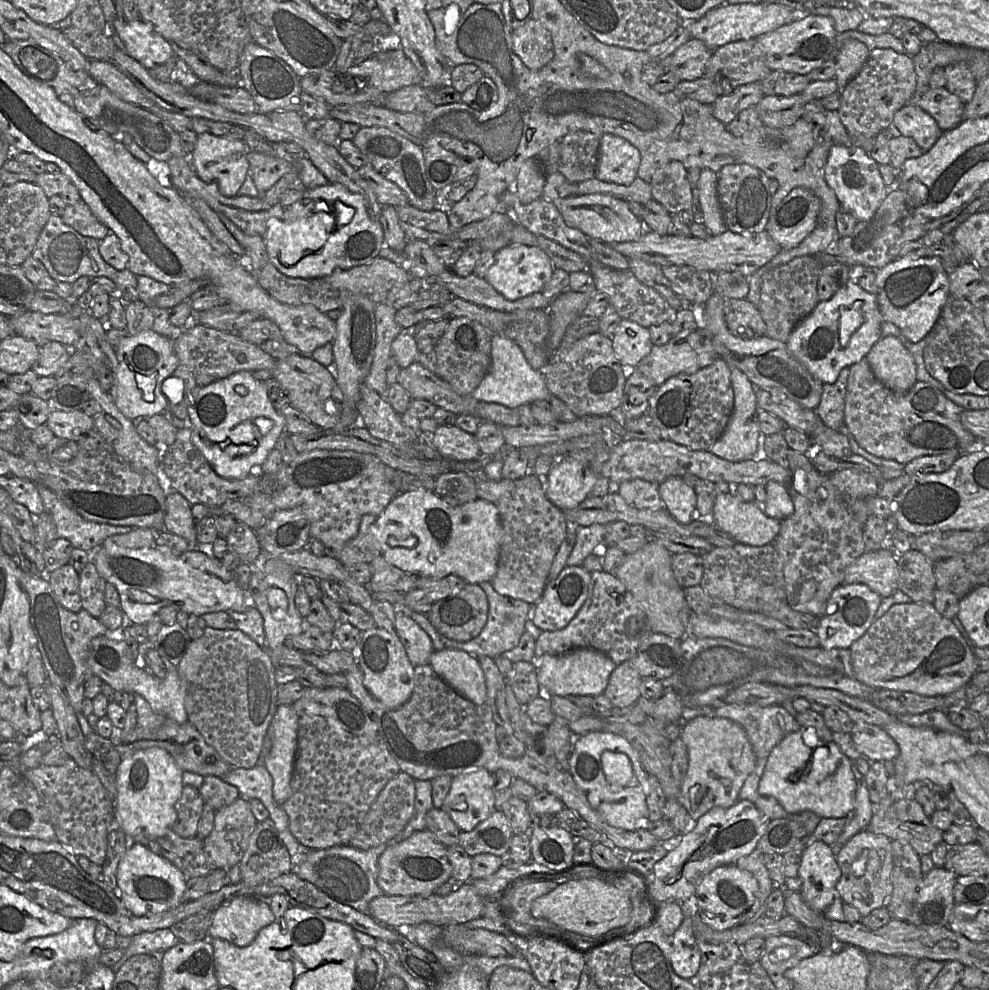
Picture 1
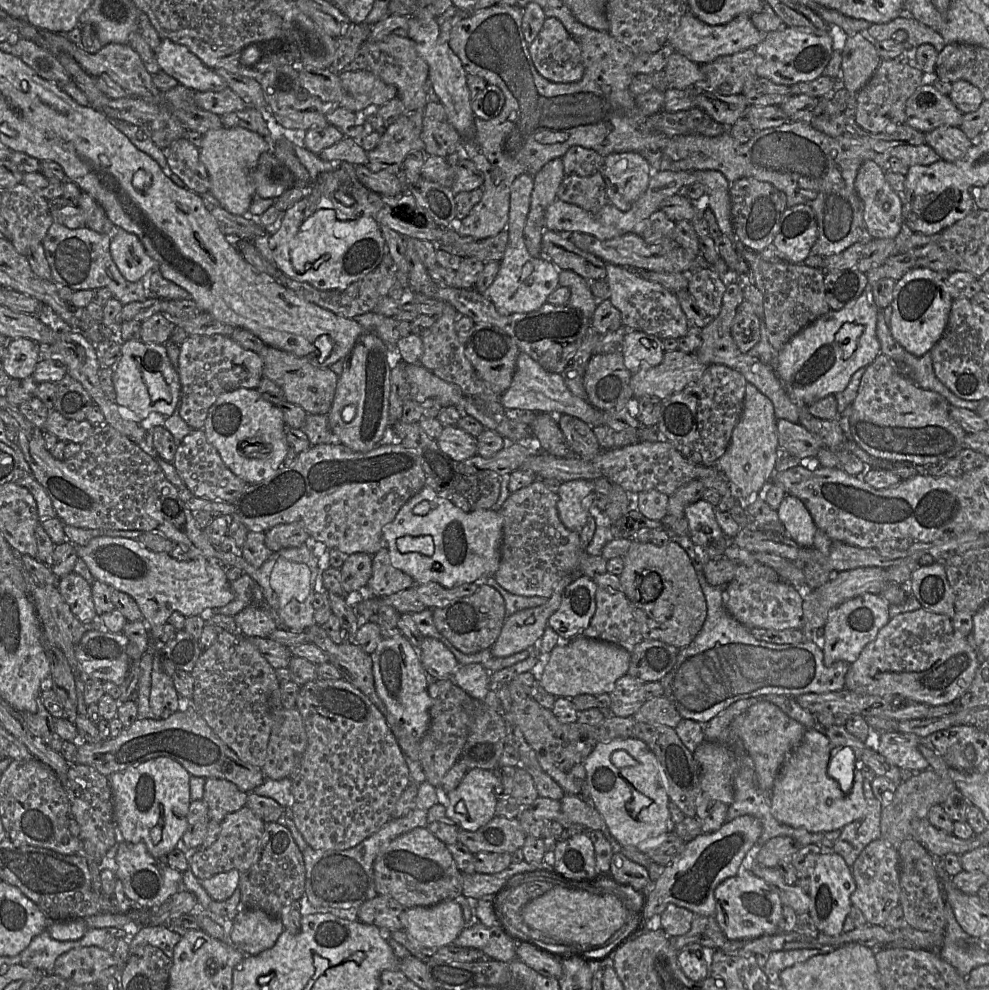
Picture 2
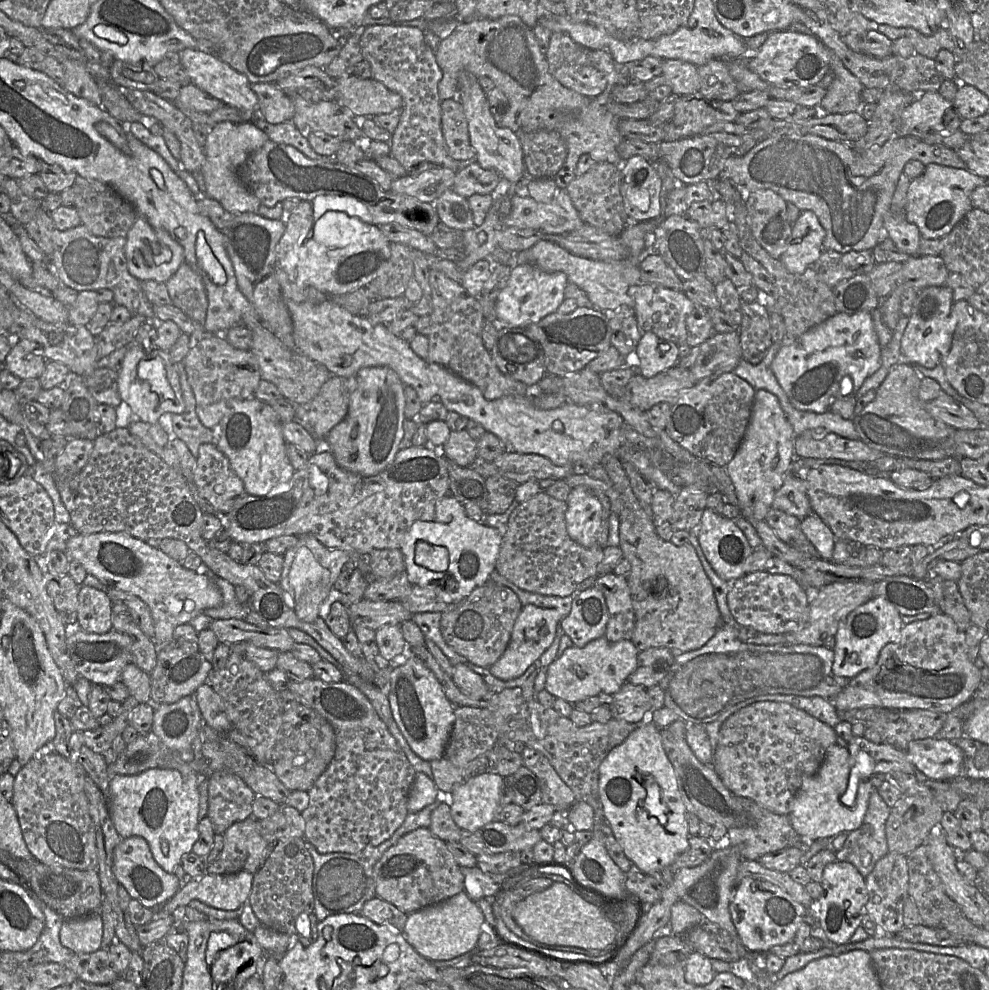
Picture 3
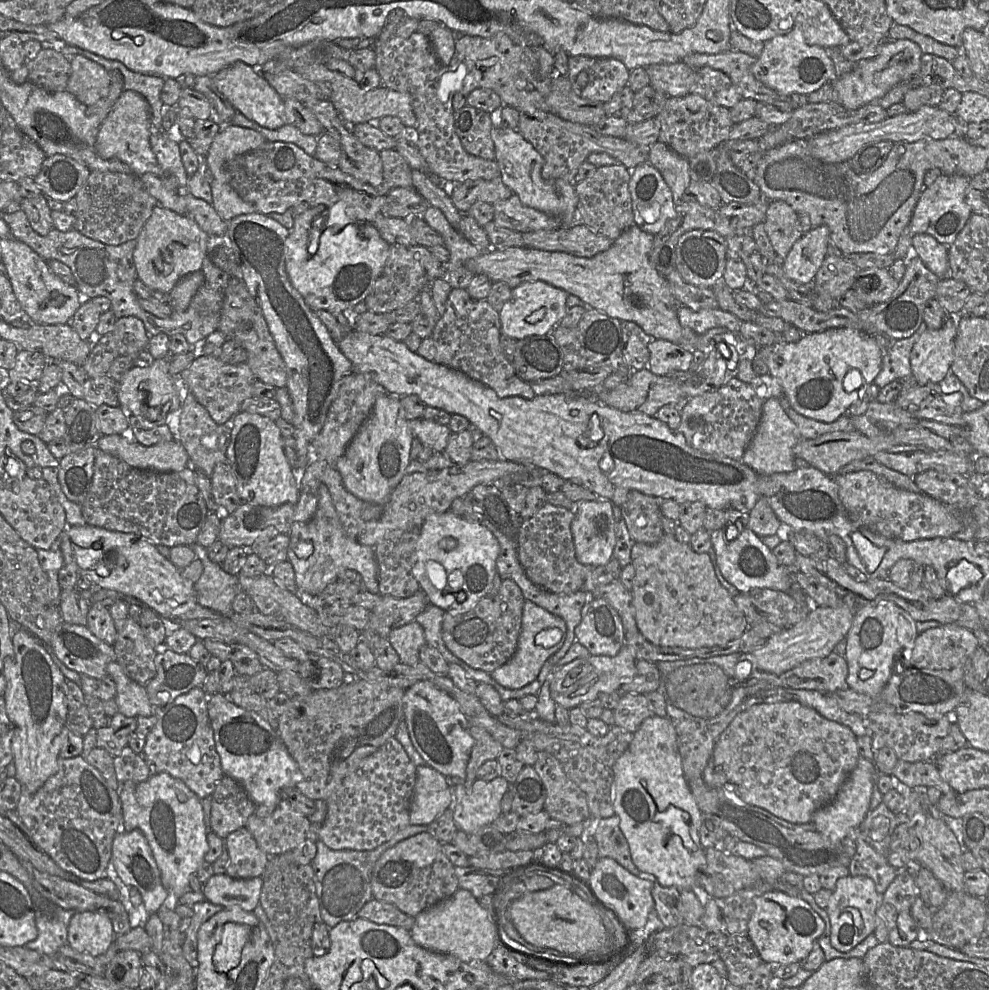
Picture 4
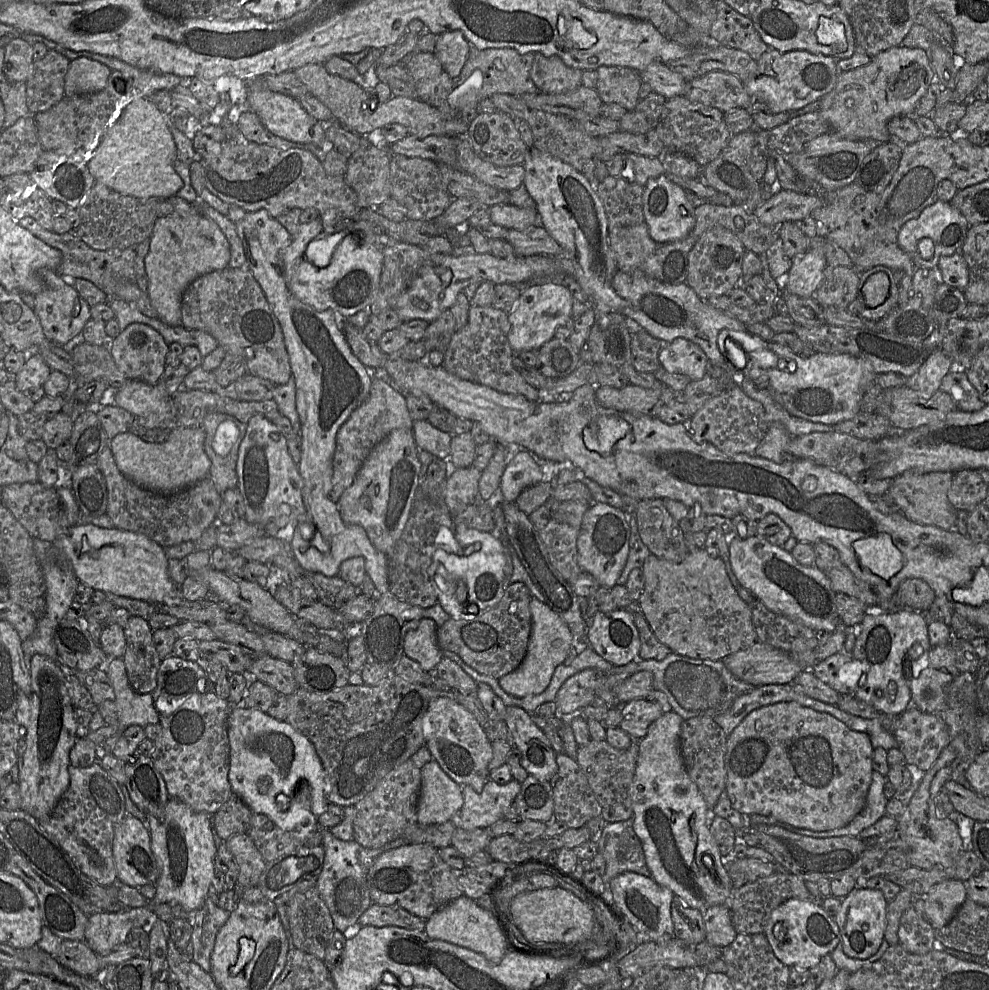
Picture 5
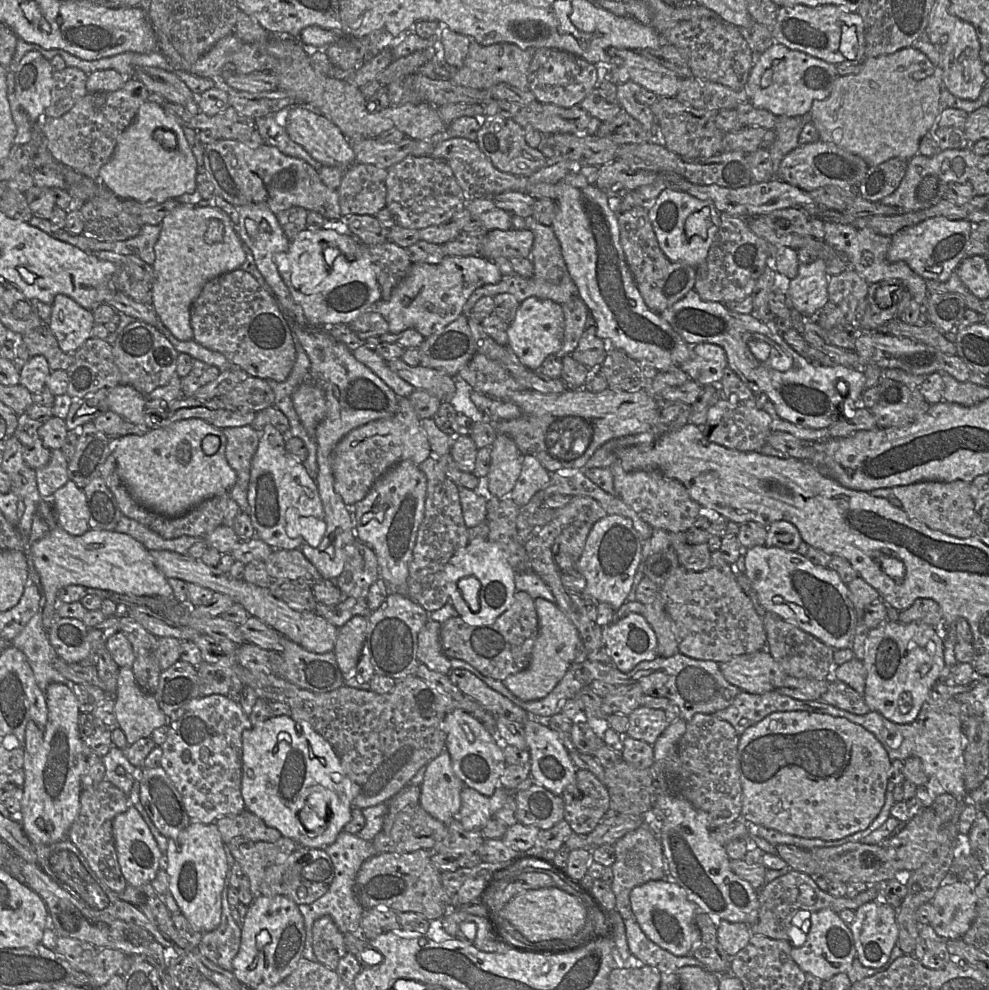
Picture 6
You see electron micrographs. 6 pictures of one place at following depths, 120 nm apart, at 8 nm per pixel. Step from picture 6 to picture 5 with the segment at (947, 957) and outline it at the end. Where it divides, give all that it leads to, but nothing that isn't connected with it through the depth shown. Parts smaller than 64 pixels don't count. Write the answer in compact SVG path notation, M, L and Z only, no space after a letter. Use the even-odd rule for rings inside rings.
M913 905L901 916L898 937L899 944L913 954L924 955L935 947L935 929L917 914Z

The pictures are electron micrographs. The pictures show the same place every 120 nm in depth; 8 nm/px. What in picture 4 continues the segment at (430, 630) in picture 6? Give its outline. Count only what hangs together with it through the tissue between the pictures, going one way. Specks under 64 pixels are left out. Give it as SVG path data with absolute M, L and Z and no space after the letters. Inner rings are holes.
M415 621L393 629L387 640L398 653L400 663L408 665L420 662L420 649L427 644L422 626Z

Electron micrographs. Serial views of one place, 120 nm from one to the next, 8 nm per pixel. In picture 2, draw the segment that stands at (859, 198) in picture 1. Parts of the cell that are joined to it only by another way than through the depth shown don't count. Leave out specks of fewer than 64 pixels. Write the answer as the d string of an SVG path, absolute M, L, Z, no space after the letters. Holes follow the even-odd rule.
M863 162L855 179L855 190L863 203L863 220L868 234L872 238L896 239L905 223L904 203L885 179L884 170L877 162Z

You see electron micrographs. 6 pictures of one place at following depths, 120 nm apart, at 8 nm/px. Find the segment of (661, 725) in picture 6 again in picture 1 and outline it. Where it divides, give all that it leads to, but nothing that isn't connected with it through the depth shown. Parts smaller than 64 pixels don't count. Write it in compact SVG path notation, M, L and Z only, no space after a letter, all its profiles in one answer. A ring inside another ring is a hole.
M630 661L618 664L612 671L604 694L616 708L634 705L641 695L642 677Z

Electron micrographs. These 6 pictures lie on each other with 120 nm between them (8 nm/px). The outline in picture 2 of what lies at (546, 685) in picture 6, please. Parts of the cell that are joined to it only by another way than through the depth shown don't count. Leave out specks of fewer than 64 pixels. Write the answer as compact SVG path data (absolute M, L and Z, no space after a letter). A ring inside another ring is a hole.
M574 571L557 583L545 604L507 617L497 641L490 649L493 656L504 658L533 648L548 626L548 619L559 608L565 588L583 575L581 571Z

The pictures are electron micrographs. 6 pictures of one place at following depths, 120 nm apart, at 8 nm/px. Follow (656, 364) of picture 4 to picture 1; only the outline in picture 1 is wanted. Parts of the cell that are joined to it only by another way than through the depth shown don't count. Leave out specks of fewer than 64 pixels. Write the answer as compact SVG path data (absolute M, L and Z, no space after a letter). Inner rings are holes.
M621 320L611 338L614 354L622 366L633 367L641 362L653 348L650 331L646 327Z

